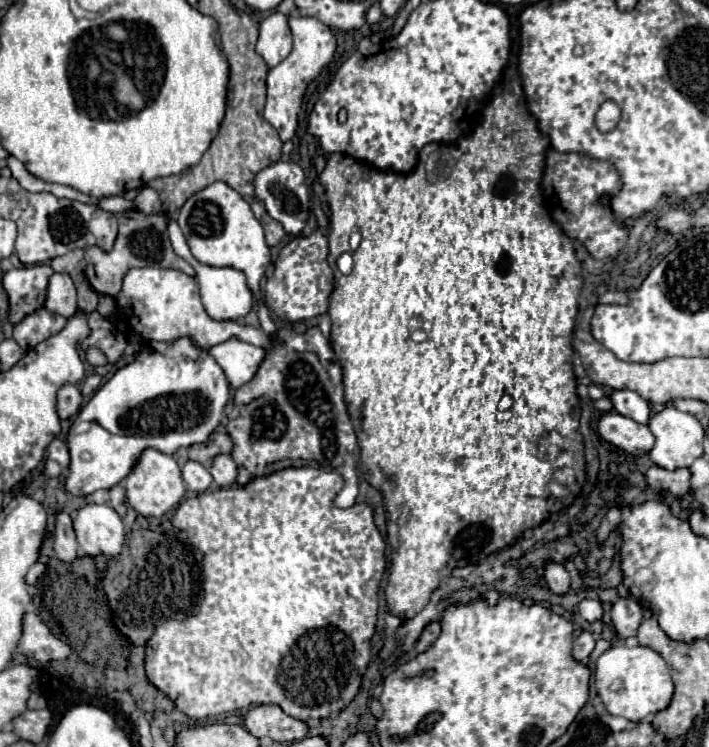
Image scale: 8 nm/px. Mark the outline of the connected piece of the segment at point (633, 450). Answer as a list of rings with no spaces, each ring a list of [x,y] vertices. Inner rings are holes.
[[[615,410],[605,412],[601,416],[599,434],[609,444],[613,444],[629,454],[635,454],[635,456],[647,454],[651,450],[651,446],[655,444],[655,438],[645,424],[639,424],[627,416],[621,416]]]

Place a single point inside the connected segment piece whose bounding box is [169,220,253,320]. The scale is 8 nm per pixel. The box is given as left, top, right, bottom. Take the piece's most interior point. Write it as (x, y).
(225, 295)

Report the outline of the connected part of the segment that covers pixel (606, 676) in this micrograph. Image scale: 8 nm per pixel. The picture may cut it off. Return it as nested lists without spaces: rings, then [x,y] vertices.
[[[615,644],[603,652],[595,668],[595,688],[613,716],[623,716],[631,722],[639,722],[649,714],[667,708],[673,696],[673,680],[667,662],[647,646],[629,648],[625,644]]]

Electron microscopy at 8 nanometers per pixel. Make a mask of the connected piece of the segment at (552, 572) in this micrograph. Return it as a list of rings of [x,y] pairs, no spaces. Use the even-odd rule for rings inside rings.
[[[555,562],[545,564],[545,580],[547,580],[549,590],[557,596],[567,594],[569,588],[571,588],[571,578],[569,578],[567,570],[561,564],[555,564]]]

